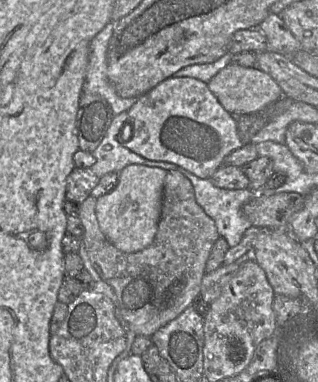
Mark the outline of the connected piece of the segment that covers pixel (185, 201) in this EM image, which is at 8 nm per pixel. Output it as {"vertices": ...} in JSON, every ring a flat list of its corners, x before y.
{"vertices":[[169,170,164,180,155,239,141,251,125,253,118,250,102,233,95,206,96,198,90,195,79,204,77,216,83,225,81,243,98,275,113,288,121,317,137,336,151,337,199,297,206,262,220,237,215,222,197,204,189,179,175,170]]}

